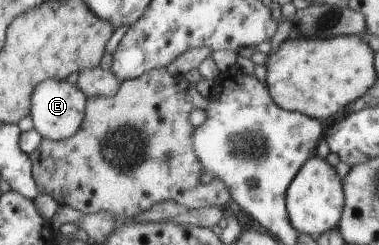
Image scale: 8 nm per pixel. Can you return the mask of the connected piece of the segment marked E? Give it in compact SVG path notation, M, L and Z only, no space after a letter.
M58 78L45 79L34 88L31 95L33 128L43 138L54 141L72 137L84 121L86 102L87 95L76 84Z

